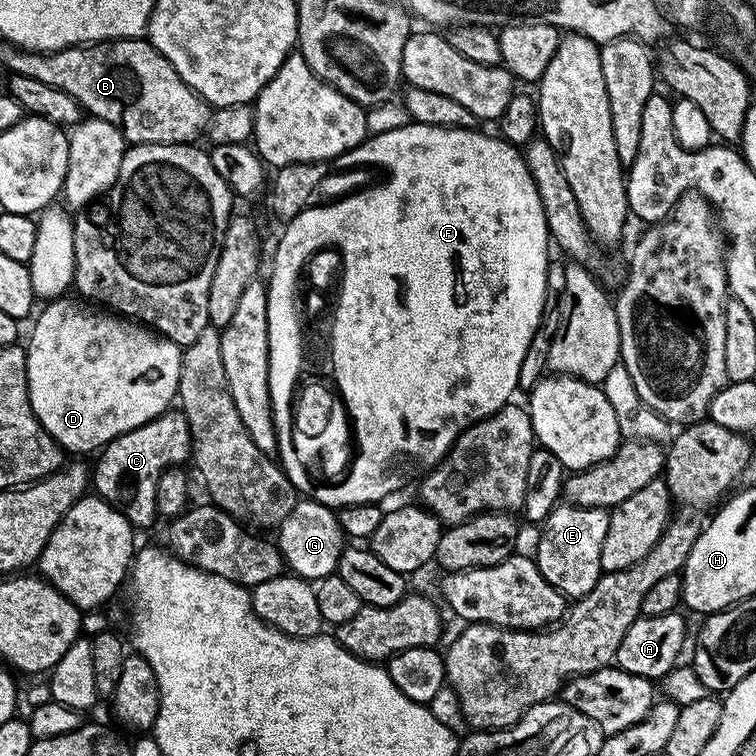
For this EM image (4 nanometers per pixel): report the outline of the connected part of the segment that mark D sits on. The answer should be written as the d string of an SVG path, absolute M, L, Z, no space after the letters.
M57 298L47 301L44 309L35 317L36 325L32 328L32 337L26 343L28 353L28 393L30 394L30 406L38 418L38 422L49 432L65 453L84 454L80 452L92 452L109 444L114 438L118 438L124 432L140 428L143 424L149 424L151 420L157 420L161 414L173 407L180 390L180 354L181 345L176 344L159 332L131 319L125 318L111 310L105 310L100 306L93 306L83 299L68 300L69 298Z

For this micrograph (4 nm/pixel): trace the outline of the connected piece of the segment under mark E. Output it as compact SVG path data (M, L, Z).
M567 502L557 504L556 509L542 522L544 533L536 544L534 559L542 578L557 588L565 598L579 598L590 594L600 581L602 538L606 538L608 512L603 508L579 508Z

